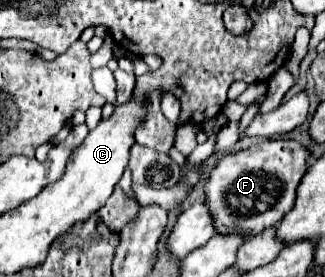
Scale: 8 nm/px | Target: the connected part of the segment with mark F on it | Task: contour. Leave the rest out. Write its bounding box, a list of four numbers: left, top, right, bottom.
[205,138,309,236]

